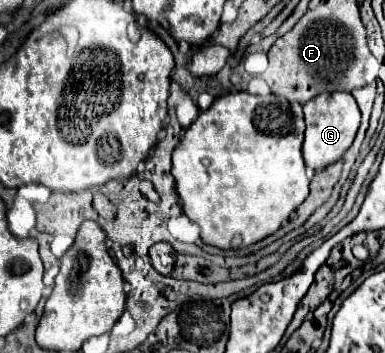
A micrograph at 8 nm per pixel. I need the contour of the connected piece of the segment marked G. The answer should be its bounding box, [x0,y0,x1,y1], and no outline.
[303,93,361,171]

